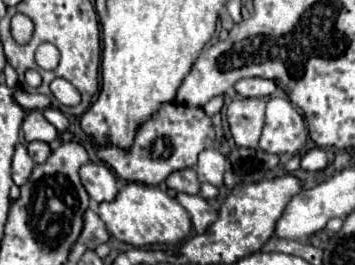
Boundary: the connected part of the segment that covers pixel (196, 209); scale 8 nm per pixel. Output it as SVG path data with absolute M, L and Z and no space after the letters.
M177 194L177 202L189 212L191 222L195 232L205 232L205 228L209 228L209 224L213 224L213 220L217 220L217 212L215 208L203 200L199 194L197 196L189 196L189 194Z

